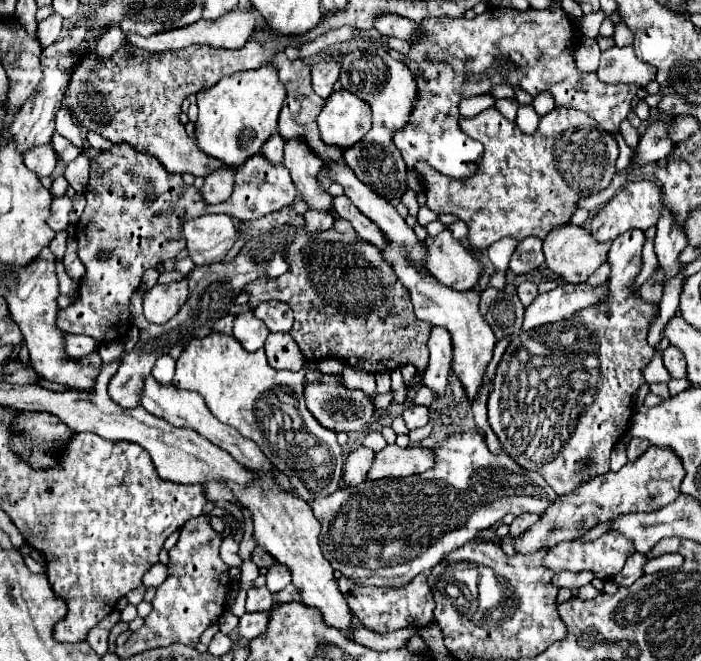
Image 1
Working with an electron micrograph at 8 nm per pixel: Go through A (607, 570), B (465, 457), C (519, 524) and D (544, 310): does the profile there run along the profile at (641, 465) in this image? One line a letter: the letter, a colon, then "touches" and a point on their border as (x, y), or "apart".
A: touches (562, 542)
B: touches (549, 505)
C: touches (529, 527)
D: apart

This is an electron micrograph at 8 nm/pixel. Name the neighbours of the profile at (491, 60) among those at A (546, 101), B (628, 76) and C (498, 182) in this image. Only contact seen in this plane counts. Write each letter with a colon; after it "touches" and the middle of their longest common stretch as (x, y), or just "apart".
A: touches (549, 94)
B: touches (614, 83)
C: touches (450, 176)

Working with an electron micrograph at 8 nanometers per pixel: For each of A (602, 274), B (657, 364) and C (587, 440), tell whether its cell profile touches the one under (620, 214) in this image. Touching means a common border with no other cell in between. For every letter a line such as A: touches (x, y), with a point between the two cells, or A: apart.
A: apart
B: apart
C: touches (625, 233)

